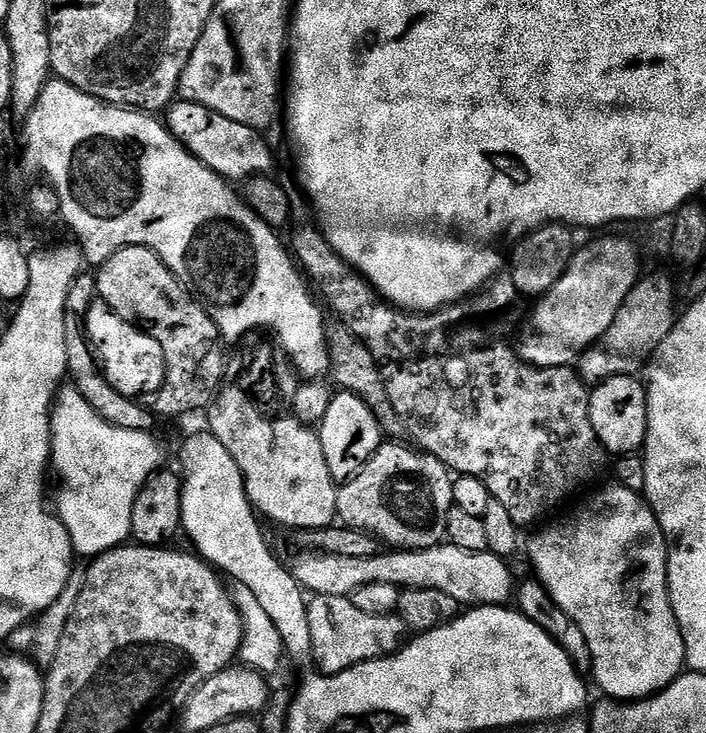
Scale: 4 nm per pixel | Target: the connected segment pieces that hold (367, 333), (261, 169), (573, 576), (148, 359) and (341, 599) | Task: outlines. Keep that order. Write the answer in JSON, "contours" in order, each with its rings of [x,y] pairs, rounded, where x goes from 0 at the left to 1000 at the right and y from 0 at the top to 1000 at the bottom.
{"contours":[[[[418,244],[401,247],[405,265],[411,270],[411,286],[414,297],[411,302],[411,318],[414,317],[414,333],[411,327],[411,342],[422,356],[424,364],[433,372],[441,392],[450,400],[452,408],[462,416],[463,424],[477,431],[475,434],[483,443],[493,447],[496,456],[504,457],[520,477],[528,484],[530,494],[540,508],[541,521],[545,523],[547,538],[551,539],[552,548],[557,550],[562,568],[572,578],[576,593],[585,595],[588,604],[608,622],[620,625],[642,645],[654,649],[677,649],[684,652],[686,660],[691,664],[691,673],[700,682],[717,690],[717,696],[727,704],[728,712],[735,718],[754,715],[758,709],[769,707],[775,698],[782,698],[803,677],[814,674],[820,666],[827,666],[850,643],[856,638],[858,618],[850,606],[847,592],[841,592],[841,581],[836,576],[836,529],[822,514],[820,506],[814,501],[803,502],[758,502],[755,497],[745,497],[737,490],[732,476],[720,462],[732,452],[731,435],[737,431],[737,413],[739,405],[734,390],[728,390],[725,378],[710,374],[700,382],[691,383],[678,398],[654,409],[647,409],[643,415],[635,415],[618,426],[579,426],[571,420],[564,420],[558,415],[550,413],[537,398],[528,393],[518,378],[510,375],[503,366],[499,366],[470,340],[467,330],[459,323],[459,314],[450,304],[450,296],[426,252]]],[[[251,135],[248,141],[237,149],[235,173],[254,196],[261,201],[275,216],[280,216],[300,235],[316,240],[324,248],[350,248],[358,240],[377,240],[387,232],[385,229],[385,202],[380,198],[380,186],[373,180],[360,177],[354,172],[343,172],[343,166],[330,166],[327,161],[320,161],[320,156],[303,156],[303,150],[292,150],[292,145],[280,145],[280,139]]],[[[871,658],[863,660],[863,666],[853,667],[829,693],[819,694],[812,704],[802,705],[795,715],[779,716],[772,726],[765,726],[755,734],[754,775],[759,779],[755,780],[758,790],[769,797],[771,804],[779,810],[779,816],[785,821],[790,821],[790,827],[796,827],[796,832],[802,832],[802,838],[807,838],[807,843],[813,843],[813,849],[819,849],[819,859],[824,859],[824,870],[830,870],[830,881],[839,894],[837,926],[844,926],[846,936],[861,948],[857,951],[873,958],[899,958],[928,950],[935,940],[953,933],[959,922],[970,915],[972,881],[946,809],[946,735],[941,733],[938,718],[929,703],[925,701],[916,681],[908,673],[887,668]]],[[[136,408],[123,424],[120,457],[146,491],[144,502],[152,518],[169,536],[188,543],[204,538],[220,539],[237,523],[238,487],[234,475],[210,454],[195,456],[191,443],[178,441],[171,431],[156,423],[149,409]]],[[[443,812],[436,819],[436,842],[442,900],[460,922],[476,922],[513,903],[557,895],[581,868],[575,849],[569,849],[565,838],[518,838],[518,832],[507,832],[507,827],[490,813]]]]}

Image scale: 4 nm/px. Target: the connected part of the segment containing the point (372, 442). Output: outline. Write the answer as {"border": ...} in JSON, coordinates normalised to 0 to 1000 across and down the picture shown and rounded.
{"border":[[[486,532],[476,536],[465,547],[462,570],[456,570],[450,588],[456,619],[462,619],[462,636],[467,640],[472,655],[486,658],[497,649],[506,649],[513,636],[518,636],[518,630],[524,630],[527,621],[538,613],[541,588],[535,572],[513,543]]]}

